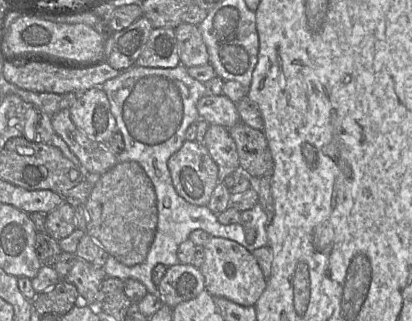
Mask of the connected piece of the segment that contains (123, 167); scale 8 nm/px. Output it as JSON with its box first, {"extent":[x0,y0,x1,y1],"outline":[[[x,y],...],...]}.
{"extent":[84,162,158,266],"outline":[[[117,162],[98,176],[84,206],[88,213],[86,234],[127,266],[144,262],[155,237],[158,209],[152,181],[139,163]]]}

